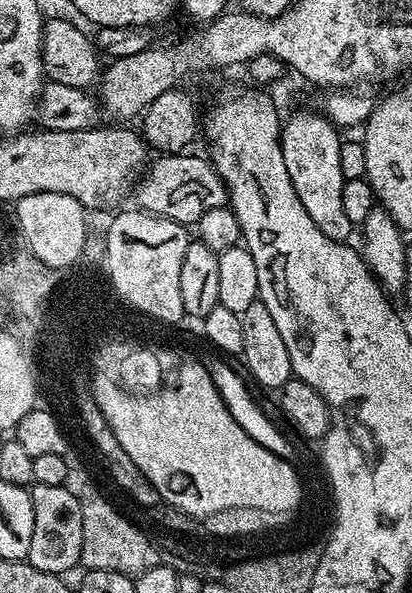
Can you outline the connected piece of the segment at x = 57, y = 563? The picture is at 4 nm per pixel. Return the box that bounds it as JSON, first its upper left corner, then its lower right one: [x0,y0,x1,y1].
[27,483,83,575]

